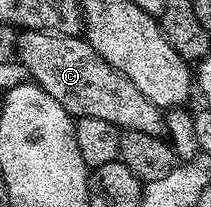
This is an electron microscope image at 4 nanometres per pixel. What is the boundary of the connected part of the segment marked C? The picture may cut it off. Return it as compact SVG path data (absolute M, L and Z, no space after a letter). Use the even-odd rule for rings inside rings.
M24 30L19 37L19 58L30 81L36 82L65 112L78 120L83 117L107 120L121 131L136 130L162 135L165 114L154 106L117 68L113 68L89 45L86 37L65 36L50 30Z

